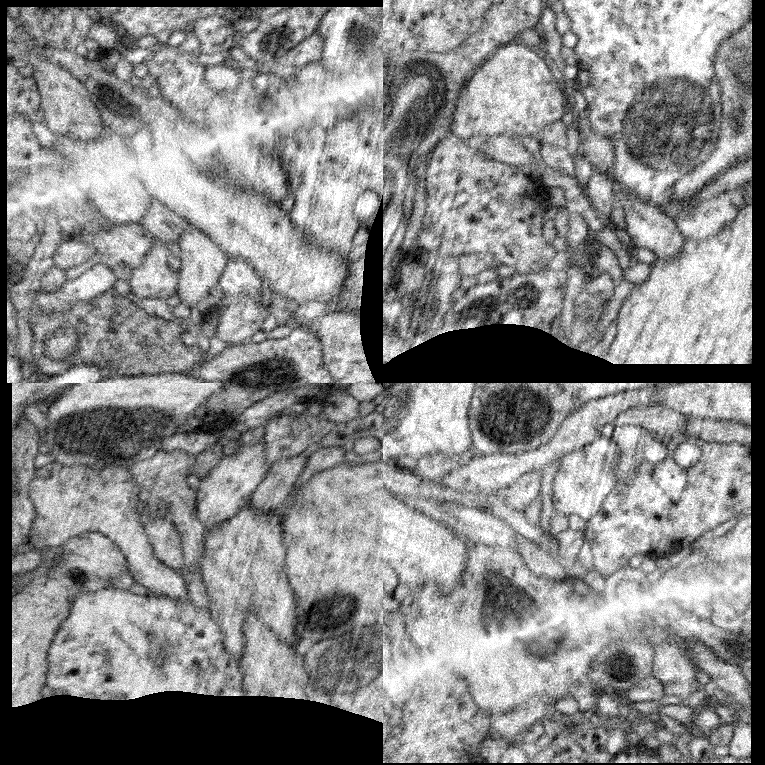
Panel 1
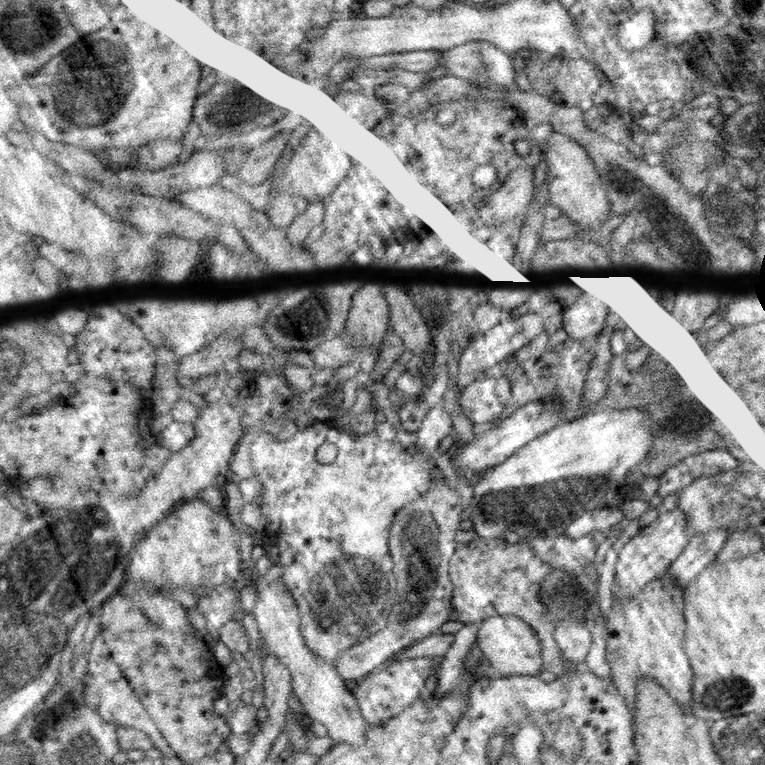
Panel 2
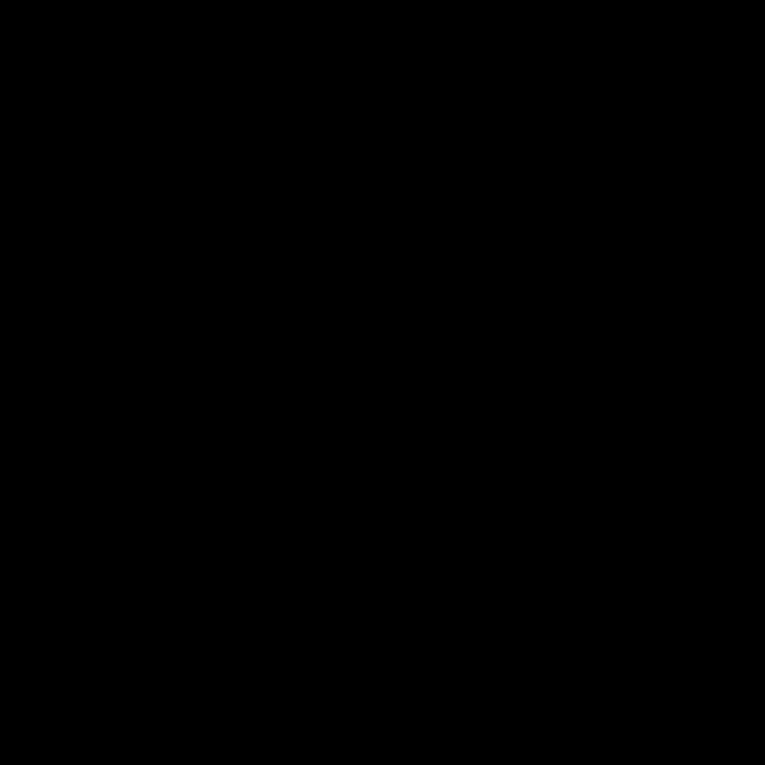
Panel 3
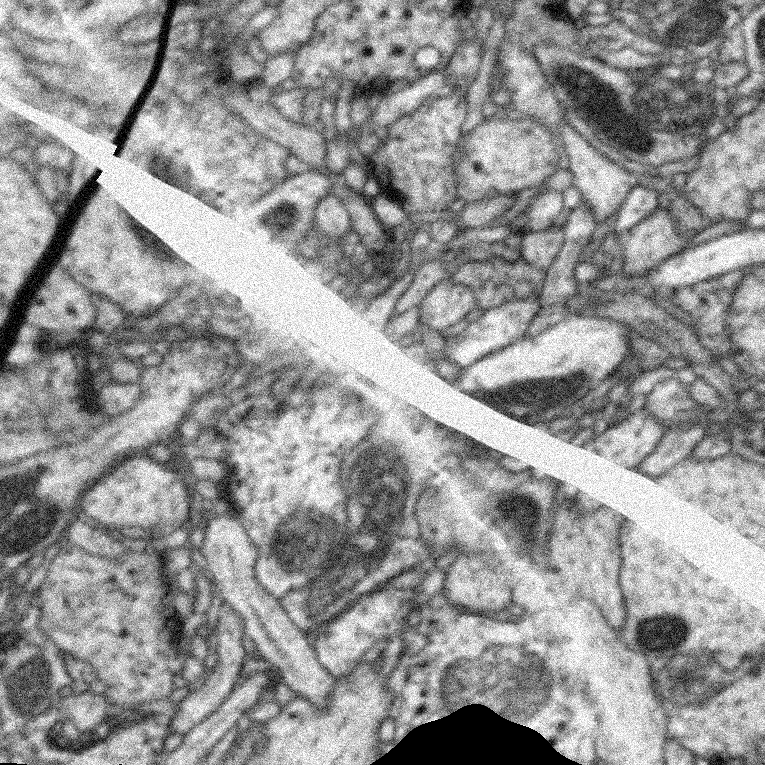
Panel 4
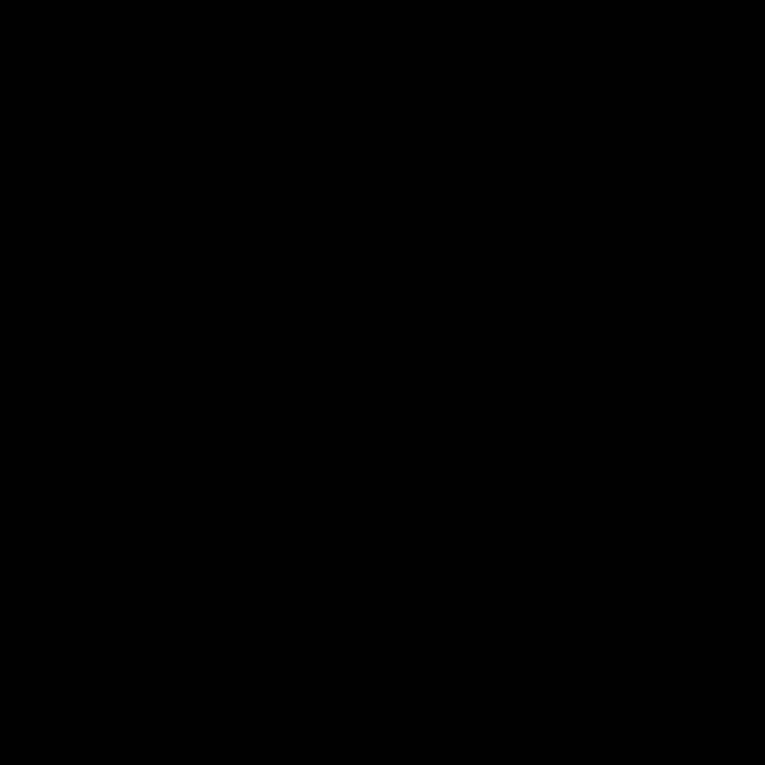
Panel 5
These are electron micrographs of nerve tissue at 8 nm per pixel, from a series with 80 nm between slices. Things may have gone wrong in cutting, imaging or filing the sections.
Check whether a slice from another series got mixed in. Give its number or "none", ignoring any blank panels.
none

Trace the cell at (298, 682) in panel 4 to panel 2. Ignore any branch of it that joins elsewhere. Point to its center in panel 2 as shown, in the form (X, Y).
(317, 684)

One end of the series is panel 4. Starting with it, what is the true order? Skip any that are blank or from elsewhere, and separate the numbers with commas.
4, 2, 1

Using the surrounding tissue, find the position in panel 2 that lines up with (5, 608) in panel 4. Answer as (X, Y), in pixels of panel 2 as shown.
(53, 676)

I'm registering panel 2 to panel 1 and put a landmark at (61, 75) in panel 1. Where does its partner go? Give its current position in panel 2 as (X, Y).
(568, 137)

